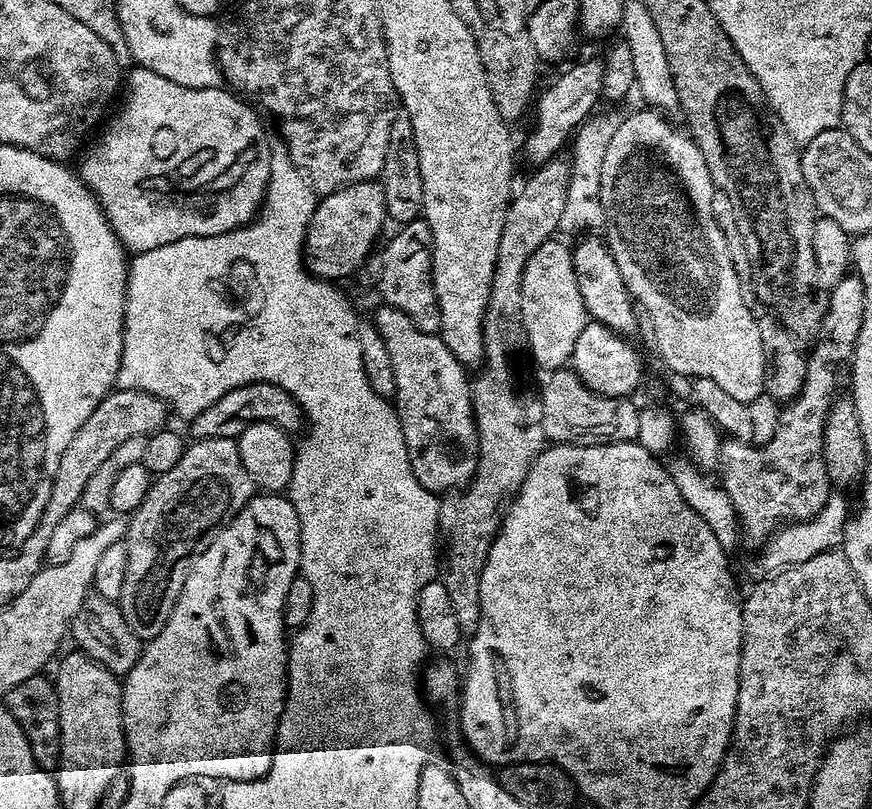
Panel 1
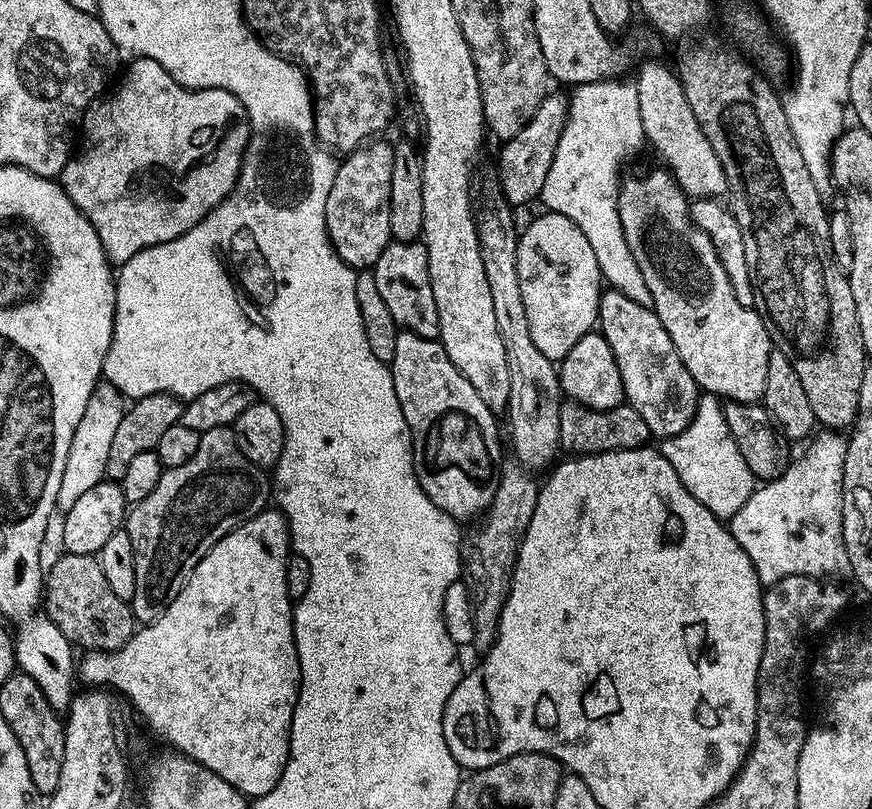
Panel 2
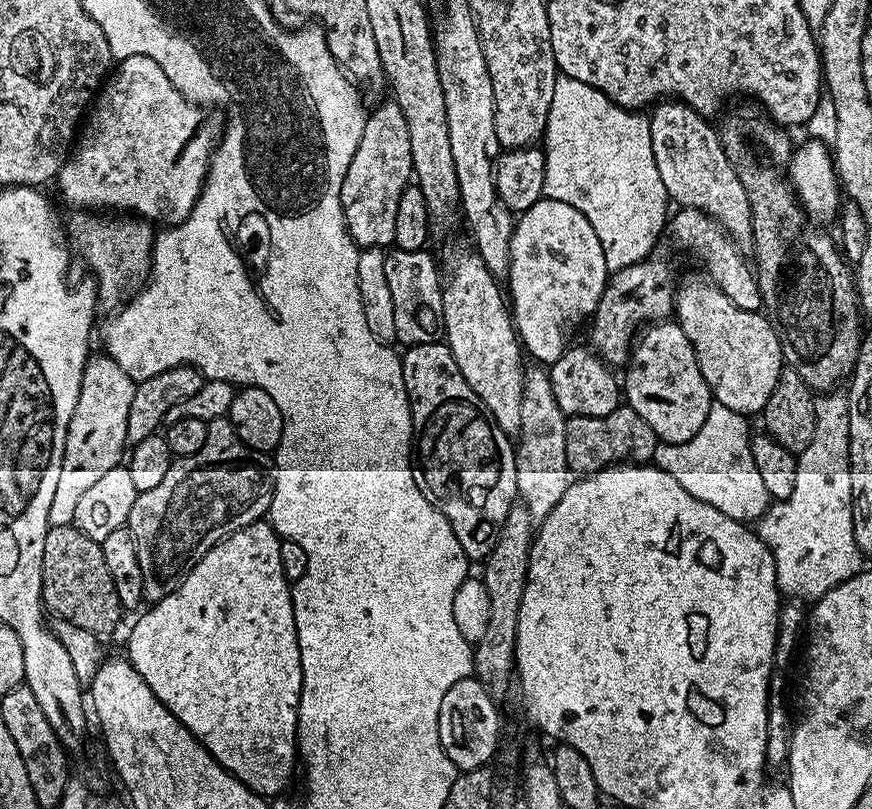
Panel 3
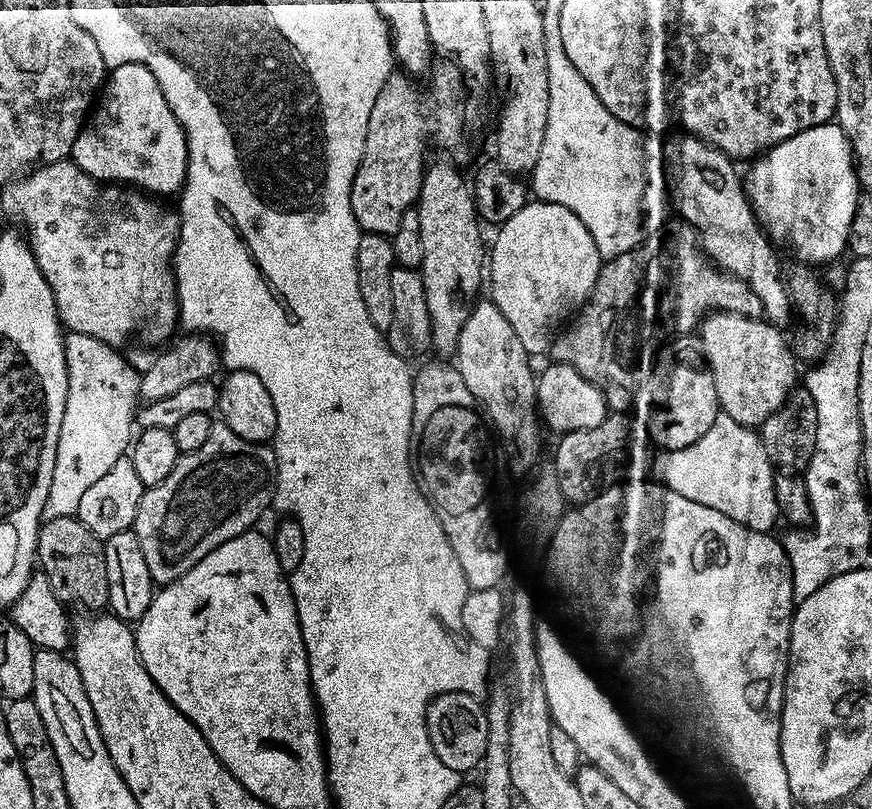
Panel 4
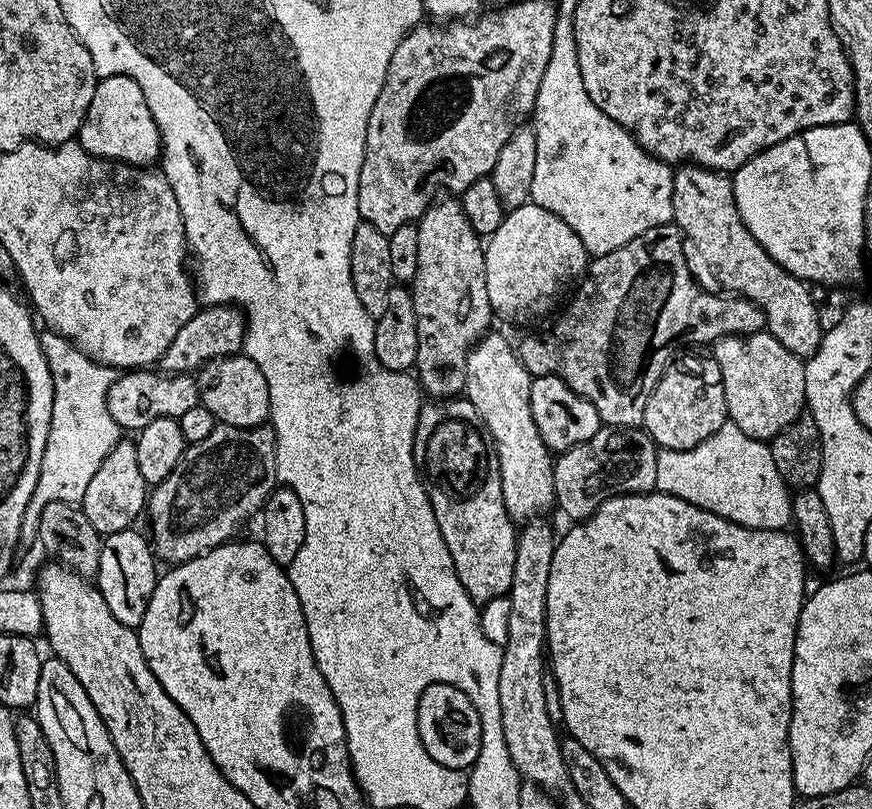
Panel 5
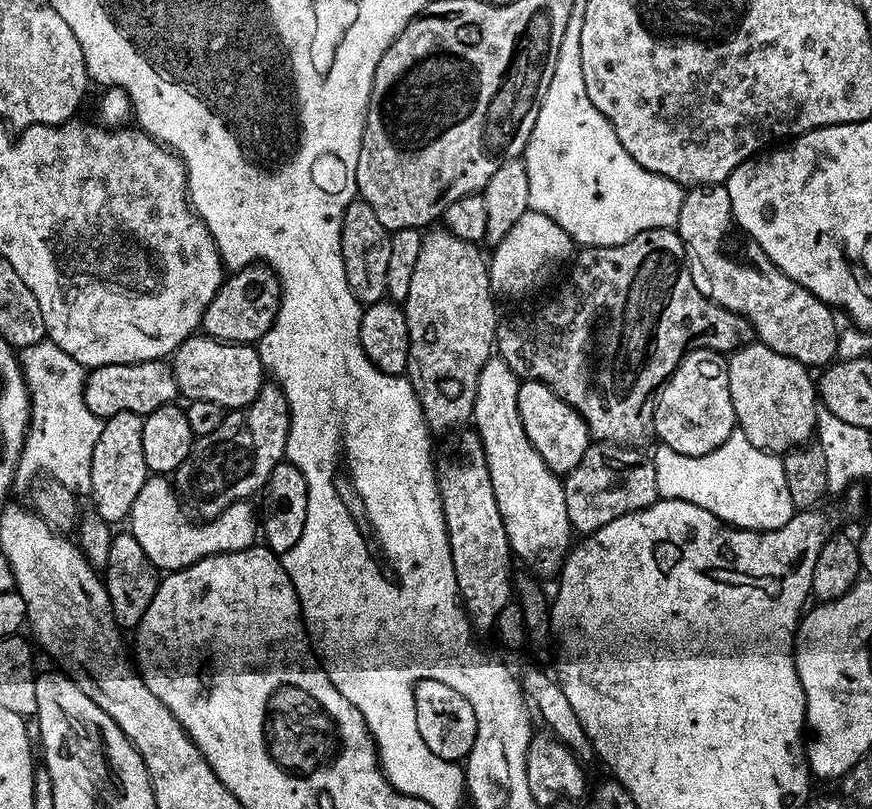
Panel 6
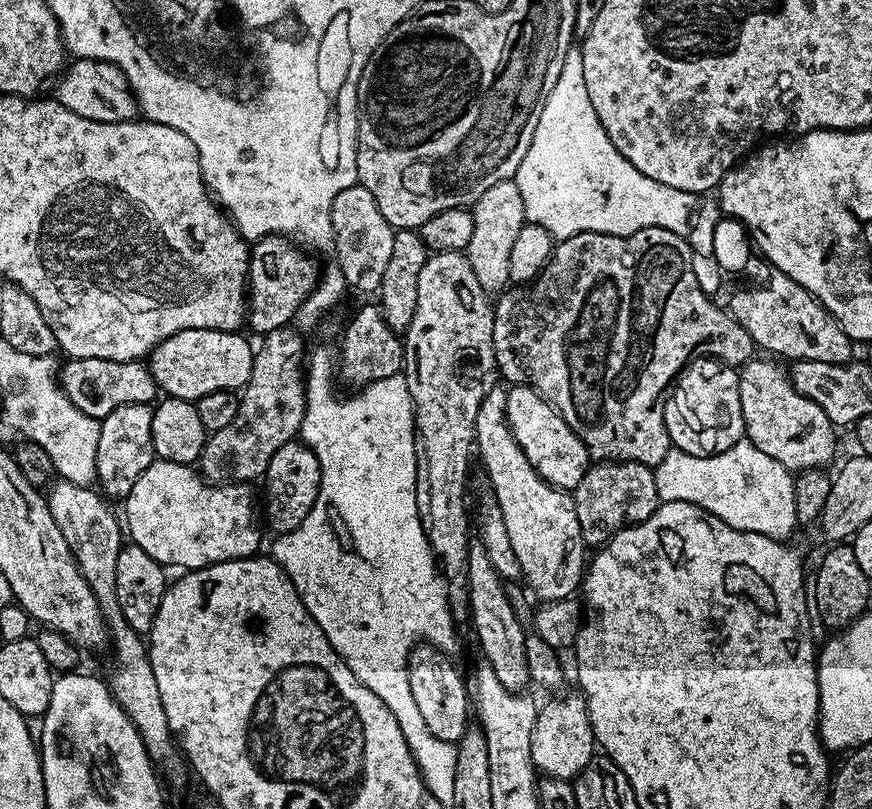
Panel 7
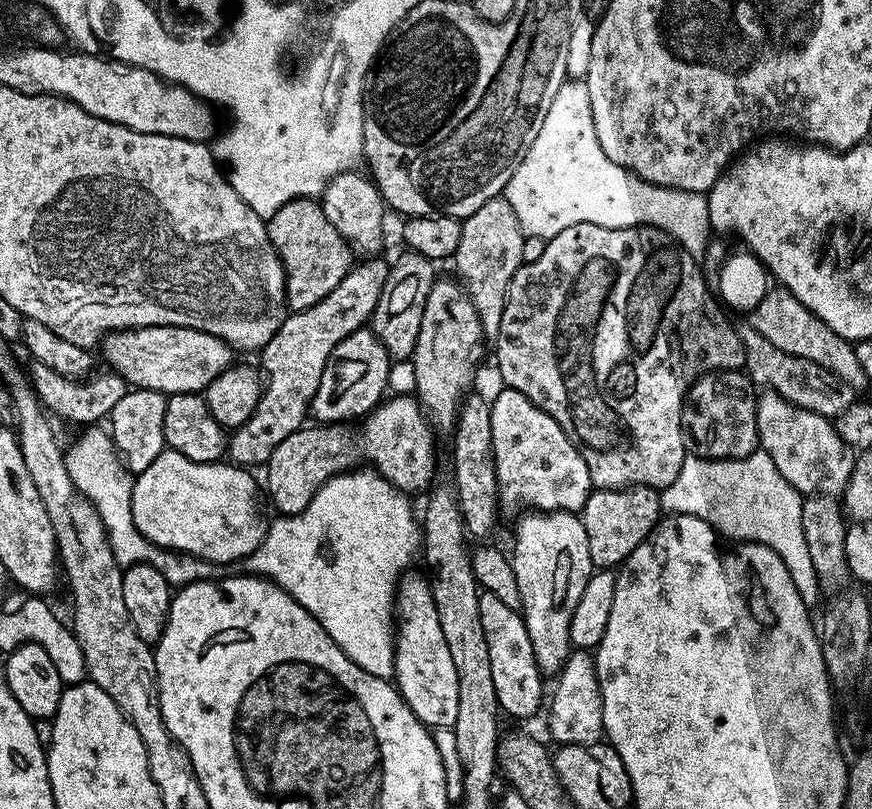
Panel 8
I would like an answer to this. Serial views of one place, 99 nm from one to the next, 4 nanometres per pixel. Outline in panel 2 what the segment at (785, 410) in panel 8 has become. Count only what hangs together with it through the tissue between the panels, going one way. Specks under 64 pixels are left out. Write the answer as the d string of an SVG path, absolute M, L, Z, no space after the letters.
M657 166L641 176L625 175L620 181L618 214L630 254L634 254L634 262L638 262L642 278L646 278L646 286L650 286L651 308L658 314L662 326L666 326L666 334L670 334L670 342L674 342L678 358L682 358L696 384L705 393L728 402L757 403L766 390L766 366L770 366L770 354L774 350L772 338L759 312L742 306L742 302L734 298L734 286L730 286L730 278L718 258L718 250L692 221L689 197L684 195L671 172Z

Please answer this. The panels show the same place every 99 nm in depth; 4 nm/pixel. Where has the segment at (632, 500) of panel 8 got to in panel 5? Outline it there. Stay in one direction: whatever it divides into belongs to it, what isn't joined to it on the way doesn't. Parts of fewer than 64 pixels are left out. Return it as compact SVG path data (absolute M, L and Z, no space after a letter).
M601 426L598 430L598 434L594 434L594 438L590 438L586 442L582 442L578 446L574 446L570 450L559 453L555 457L552 469L554 470L554 490L556 491L556 503L557 509L561 508L566 515L569 516L569 521L579 522L581 520L587 520L588 517L598 510L598 506L602 506L604 502L615 496L638 496L642 492L651 492L655 489L656 479L658 478L658 462L656 461L656 454L658 451L658 445L652 441L651 436L644 431L643 427L639 428L613 428L611 426Z

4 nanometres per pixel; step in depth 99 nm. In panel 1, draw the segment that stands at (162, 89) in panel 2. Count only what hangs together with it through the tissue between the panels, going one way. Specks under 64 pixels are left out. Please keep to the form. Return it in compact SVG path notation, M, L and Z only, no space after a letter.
M133 67L133 72L126 76L126 87L123 89L124 101L116 113L111 113L112 121L103 125L104 133L93 139L87 145L86 151L79 157L80 168L78 175L85 186L92 191L92 197L100 203L104 211L104 219L114 230L121 244L129 253L135 254L146 250L158 250L158 246L166 246L170 242L178 242L182 238L195 236L217 236L242 228L245 224L252 223L259 213L261 204L264 203L264 192L268 188L268 179L272 173L272 158L274 149L268 145L268 136L260 125L260 120L255 112L246 104L239 95L233 94L227 87L215 88L187 88L178 86L178 82L170 82L170 78L162 78L162 74L154 74L149 68Z

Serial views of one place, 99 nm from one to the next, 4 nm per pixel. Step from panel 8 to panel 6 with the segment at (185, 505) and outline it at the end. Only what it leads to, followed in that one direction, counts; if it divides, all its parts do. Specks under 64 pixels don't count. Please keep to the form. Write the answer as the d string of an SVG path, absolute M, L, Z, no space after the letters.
M154 474L143 484L131 506L128 530L157 571L167 574L186 569L204 557L236 553L253 547L260 534L260 522L257 511L255 514L250 505L249 501L240 501L210 521L184 522L183 507L175 487L167 477Z

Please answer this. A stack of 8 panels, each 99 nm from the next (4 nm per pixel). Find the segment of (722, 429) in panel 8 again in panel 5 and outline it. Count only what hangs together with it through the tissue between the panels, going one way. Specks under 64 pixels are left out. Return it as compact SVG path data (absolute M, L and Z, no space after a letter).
M688 356L684 364L669 367L654 394L650 394L642 427L660 448L686 450L706 442L706 438L710 438L710 434L717 432L727 420L722 370L718 370L715 359L699 360L696 356Z

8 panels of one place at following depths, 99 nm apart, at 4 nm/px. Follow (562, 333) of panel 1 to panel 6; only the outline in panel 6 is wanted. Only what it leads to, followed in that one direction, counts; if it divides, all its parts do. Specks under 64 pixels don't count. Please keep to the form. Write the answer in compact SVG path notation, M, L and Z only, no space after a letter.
M529 210L514 222L514 226L510 226L510 234L506 234L506 238L495 244L491 251L488 282L493 293L497 297L524 296L542 287L560 267L563 269L573 259L574 241L562 226L558 226L558 222L554 222L554 218Z

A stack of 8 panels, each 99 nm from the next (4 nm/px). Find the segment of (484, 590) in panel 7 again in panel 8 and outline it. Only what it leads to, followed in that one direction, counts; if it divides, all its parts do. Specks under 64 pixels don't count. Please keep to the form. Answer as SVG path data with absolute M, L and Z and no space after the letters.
M489 592L480 597L480 613L482 630L486 630L486 646L490 646L490 674L494 674L494 694L500 703L500 711L524 720L546 704L545 677L534 658L534 646L530 642L526 622L517 609L505 606Z

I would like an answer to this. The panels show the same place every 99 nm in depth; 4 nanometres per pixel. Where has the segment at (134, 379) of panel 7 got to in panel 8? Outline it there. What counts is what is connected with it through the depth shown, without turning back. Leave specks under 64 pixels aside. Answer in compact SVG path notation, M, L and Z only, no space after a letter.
M32 360L30 366L32 367L30 384L40 403L53 417L61 416L72 424L80 424L79 426L92 426L100 422L103 416L104 419L111 417L114 406L118 406L118 401L130 391L130 385L123 377L111 370L97 371L83 380L71 380L58 374L58 370L37 360Z

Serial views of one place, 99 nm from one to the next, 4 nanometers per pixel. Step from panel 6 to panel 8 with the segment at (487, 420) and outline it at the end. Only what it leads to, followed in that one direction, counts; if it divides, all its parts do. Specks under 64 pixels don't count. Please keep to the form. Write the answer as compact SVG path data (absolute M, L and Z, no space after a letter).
M532 510L521 516L524 517L516 524L516 541L512 544L510 559L514 578L518 578L518 592L522 594L522 615L541 673L556 674L566 662L569 652L573 651L570 630L574 610L578 606L578 598L582 598L582 590L586 590L586 582L594 571L590 558L590 542L586 542L586 526L580 521L577 513Z

